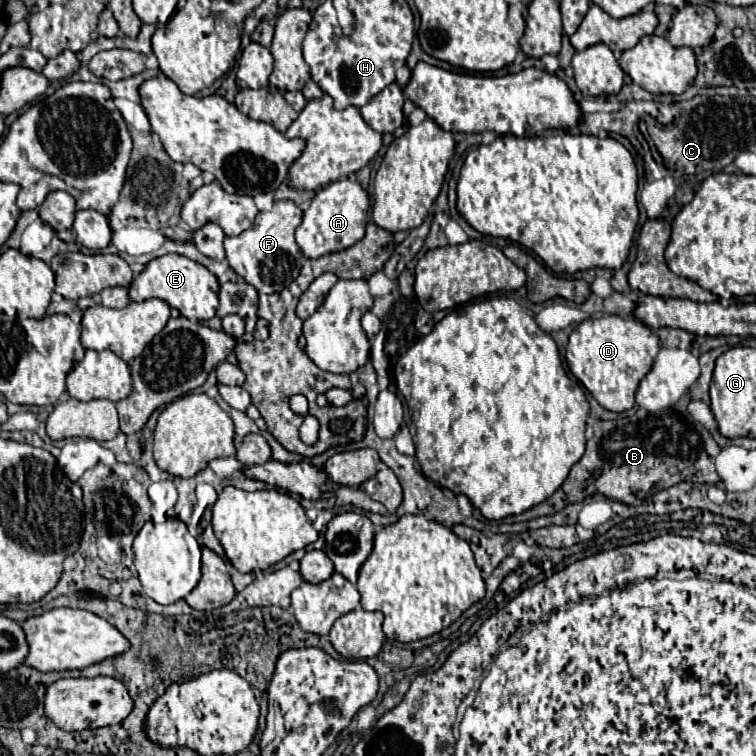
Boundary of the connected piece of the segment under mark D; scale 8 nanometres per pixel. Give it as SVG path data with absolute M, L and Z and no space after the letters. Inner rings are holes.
M598 315L584 319L572 331L566 349L566 365L604 409L620 413L634 407L638 383L650 371L658 351L658 335L644 323L618 315Z

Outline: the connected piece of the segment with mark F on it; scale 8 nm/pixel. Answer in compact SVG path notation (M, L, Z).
M276 201L272 205L270 211L260 211L254 219L254 225L246 231L242 231L236 237L226 237L224 239L224 251L226 251L226 259L230 263L230 267L236 271L236 275L240 275L246 283L254 285L258 293L280 293L284 287L288 287L300 273L300 265L302 265L302 255L300 249L296 245L294 239L294 231L296 227L302 223L302 211L292 203L292 201Z

